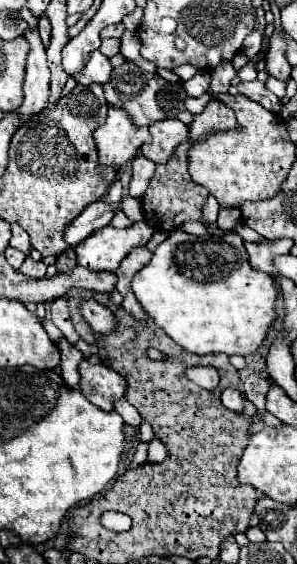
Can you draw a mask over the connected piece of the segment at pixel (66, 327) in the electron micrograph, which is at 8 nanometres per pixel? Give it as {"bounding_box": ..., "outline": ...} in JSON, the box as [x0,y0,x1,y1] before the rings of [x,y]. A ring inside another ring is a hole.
{"bounding_box":[51,296,97,358],"outline":[[[61,296],[57,300],[53,300],[51,304],[51,320],[55,322],[55,326],[63,332],[63,336],[73,344],[77,346],[85,358],[89,356],[97,356],[97,346],[89,346],[85,340],[81,340],[81,336],[75,332],[75,326],[71,322],[71,316],[69,316],[69,300],[67,296]]]}

